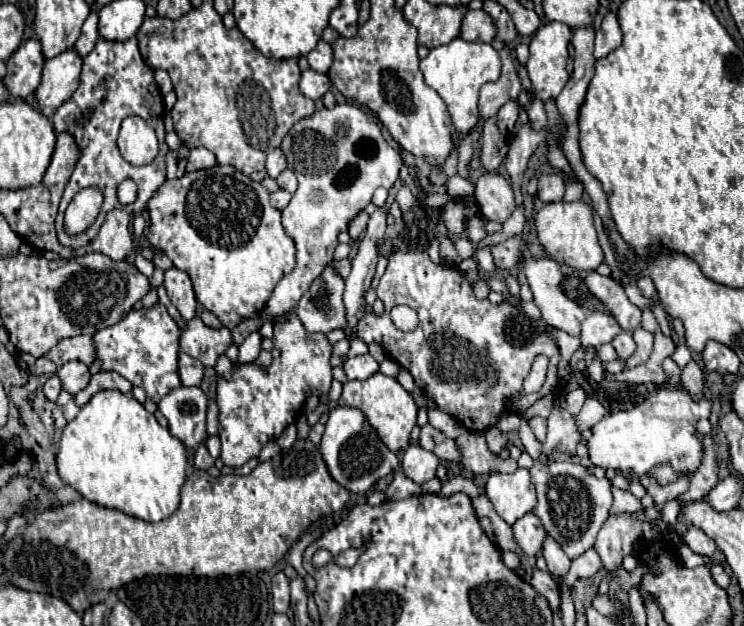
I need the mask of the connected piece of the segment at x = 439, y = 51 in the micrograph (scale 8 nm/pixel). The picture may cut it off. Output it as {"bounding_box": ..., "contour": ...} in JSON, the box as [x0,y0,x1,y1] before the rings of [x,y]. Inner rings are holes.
{"bounding_box":[421,36,501,134],"contour":[[[461,36],[451,40],[449,44],[441,44],[429,50],[427,58],[421,60],[421,72],[425,78],[425,84],[443,98],[447,104],[451,122],[459,134],[467,134],[473,130],[473,126],[479,122],[479,88],[487,82],[499,80],[501,74],[501,58],[491,48],[491,44],[485,42],[467,42]]]}

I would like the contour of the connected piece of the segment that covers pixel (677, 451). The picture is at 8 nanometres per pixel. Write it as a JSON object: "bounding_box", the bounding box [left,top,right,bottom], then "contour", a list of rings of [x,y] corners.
{"bounding_box":[587,390,711,478],"contour":[[[659,390],[645,402],[631,410],[611,412],[599,424],[591,428],[591,438],[587,444],[589,458],[595,466],[613,470],[633,470],[645,474],[657,464],[669,464],[675,472],[691,478],[703,460],[703,440],[697,438],[697,420],[709,418],[711,400],[693,400],[687,392]]]}

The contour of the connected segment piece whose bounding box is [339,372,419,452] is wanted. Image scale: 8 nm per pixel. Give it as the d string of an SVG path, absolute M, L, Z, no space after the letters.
M377 372L371 378L361 380L361 382L359 380L345 382L339 404L359 408L367 416L369 424L377 430L377 434L381 436L381 440L385 442L385 446L391 452L399 452L409 446L409 434L411 434L413 426L417 424L417 410L419 408L417 408L413 396L395 378Z

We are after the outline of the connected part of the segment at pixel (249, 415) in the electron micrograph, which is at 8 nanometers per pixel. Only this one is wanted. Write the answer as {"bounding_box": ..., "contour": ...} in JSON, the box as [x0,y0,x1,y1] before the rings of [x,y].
{"bounding_box":[217,312,333,468],"contour":[[[285,312],[277,318],[273,318],[273,344],[281,348],[281,356],[275,358],[271,362],[269,368],[261,368],[255,362],[249,364],[239,364],[235,366],[235,370],[231,372],[231,378],[223,378],[217,376],[217,406],[219,406],[219,438],[221,438],[221,460],[225,462],[225,466],[231,468],[239,468],[243,466],[249,458],[259,456],[261,448],[269,442],[275,440],[289,424],[293,424],[297,420],[297,416],[301,414],[301,408],[305,404],[307,394],[317,394],[323,396],[329,392],[331,388],[331,352],[333,346],[329,344],[327,336],[323,332],[309,332],[305,330],[305,326],[301,324],[301,320],[297,318],[295,312]]]}

